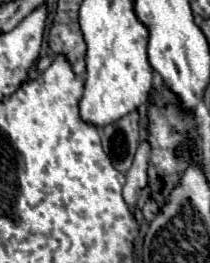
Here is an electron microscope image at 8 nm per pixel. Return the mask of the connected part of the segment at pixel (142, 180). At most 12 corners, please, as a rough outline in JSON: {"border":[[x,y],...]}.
{"border":[[148,140],[140,142],[132,168],[126,172],[124,200],[134,208],[148,184]]}

